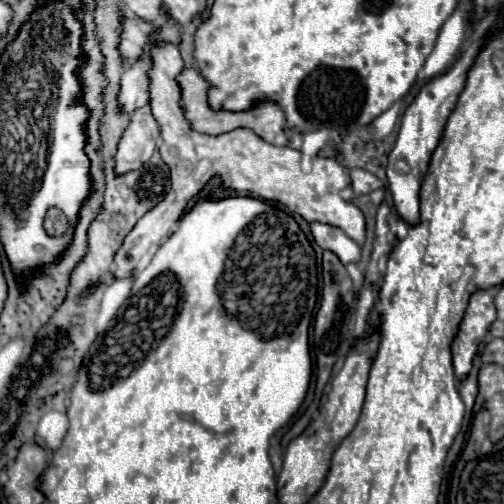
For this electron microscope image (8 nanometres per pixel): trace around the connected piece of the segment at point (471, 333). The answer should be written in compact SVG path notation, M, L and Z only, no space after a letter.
M493 290L473 292L473 296L469 298L465 316L459 324L459 332L451 344L453 368L455 368L455 376L459 380L465 378L467 372L471 370L471 360L493 320L495 320Z

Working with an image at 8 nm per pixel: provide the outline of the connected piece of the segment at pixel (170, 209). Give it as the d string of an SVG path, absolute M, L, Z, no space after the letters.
M167 44L161 48L153 48L151 58L151 108L161 128L159 150L163 160L171 168L171 190L157 206L153 206L145 216L141 216L141 220L137 220L133 230L125 236L121 248L115 252L113 276L117 280L129 278L131 272L139 266L141 258L151 250L151 246L157 246L171 232L171 228L187 210L189 202L193 202L199 196L199 192L205 188L213 174L219 174L225 182L229 182L225 184L225 188L249 192L269 202L277 200L285 204L291 212L301 214L307 222L321 222L341 228L359 246L365 242L363 212L355 204L339 196L341 190L351 186L351 178L349 172L341 168L341 164L337 164L337 160L313 156L311 172L303 172L299 150L293 150L289 146L273 146L261 140L249 128L235 128L233 132L225 132L221 136L193 132L193 128L189 128L189 120L185 120L185 112L181 112L181 86L177 84L177 76L183 72L185 66L179 56L179 50L173 44Z

